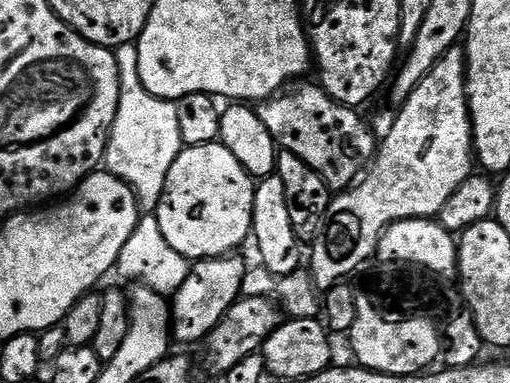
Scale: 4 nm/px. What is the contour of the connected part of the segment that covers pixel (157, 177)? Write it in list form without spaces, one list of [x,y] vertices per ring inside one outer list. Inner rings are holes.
[[[135,44],[119,45],[115,49],[118,63],[118,79],[120,80],[120,98],[118,99],[118,115],[112,124],[112,136],[108,138],[108,146],[104,152],[104,167],[107,172],[126,182],[135,191],[143,212],[155,212],[160,205],[161,195],[165,191],[166,175],[178,159],[180,150],[185,148],[182,131],[178,131],[178,107],[176,102],[150,95],[146,87],[142,87],[142,79],[138,75],[138,51]]]

